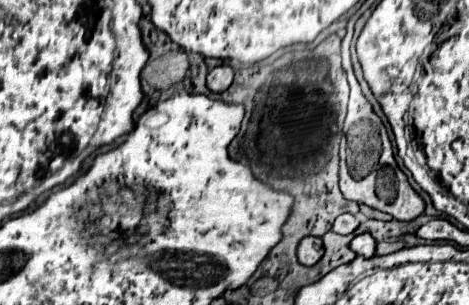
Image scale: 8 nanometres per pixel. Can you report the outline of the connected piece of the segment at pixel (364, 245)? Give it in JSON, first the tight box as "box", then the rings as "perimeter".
{"box":[350,233,376,257],"perimeter":[[[370,233],[358,235],[352,239],[350,249],[360,257],[374,257],[376,255],[376,239]]]}

